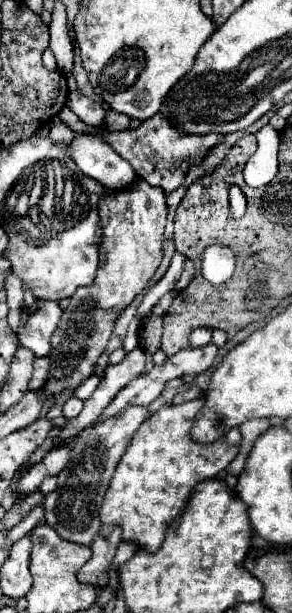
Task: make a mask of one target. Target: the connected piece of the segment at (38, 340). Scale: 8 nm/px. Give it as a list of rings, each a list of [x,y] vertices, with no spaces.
[[[35,300],[33,306],[23,310],[25,318],[19,324],[19,344],[33,350],[37,356],[47,356],[51,350],[51,336],[63,316],[59,302]]]

